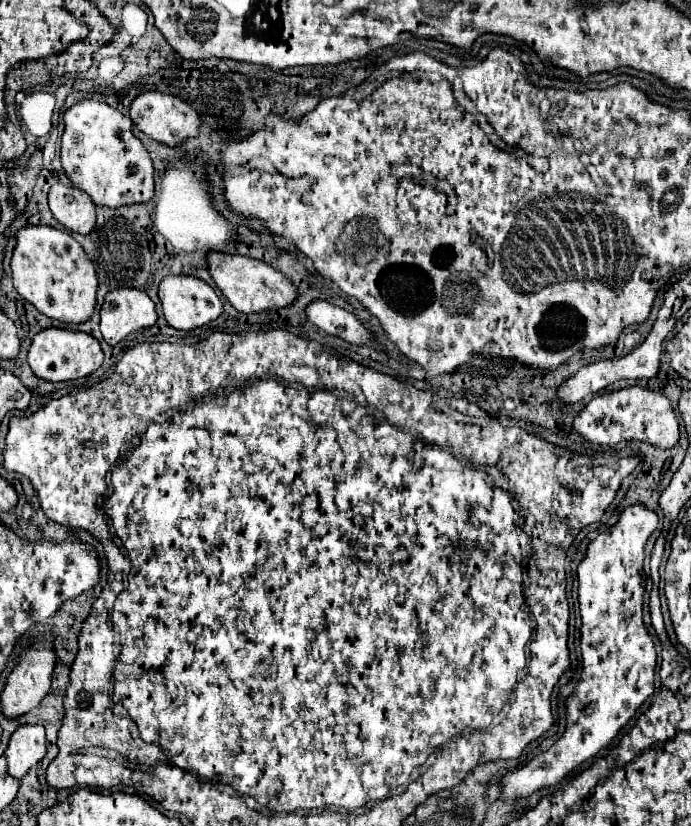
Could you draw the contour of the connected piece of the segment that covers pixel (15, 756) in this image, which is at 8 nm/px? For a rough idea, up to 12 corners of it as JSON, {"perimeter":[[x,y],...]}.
{"perimeter":[[20,725],[4,755],[16,779],[46,755],[44,725]]}

